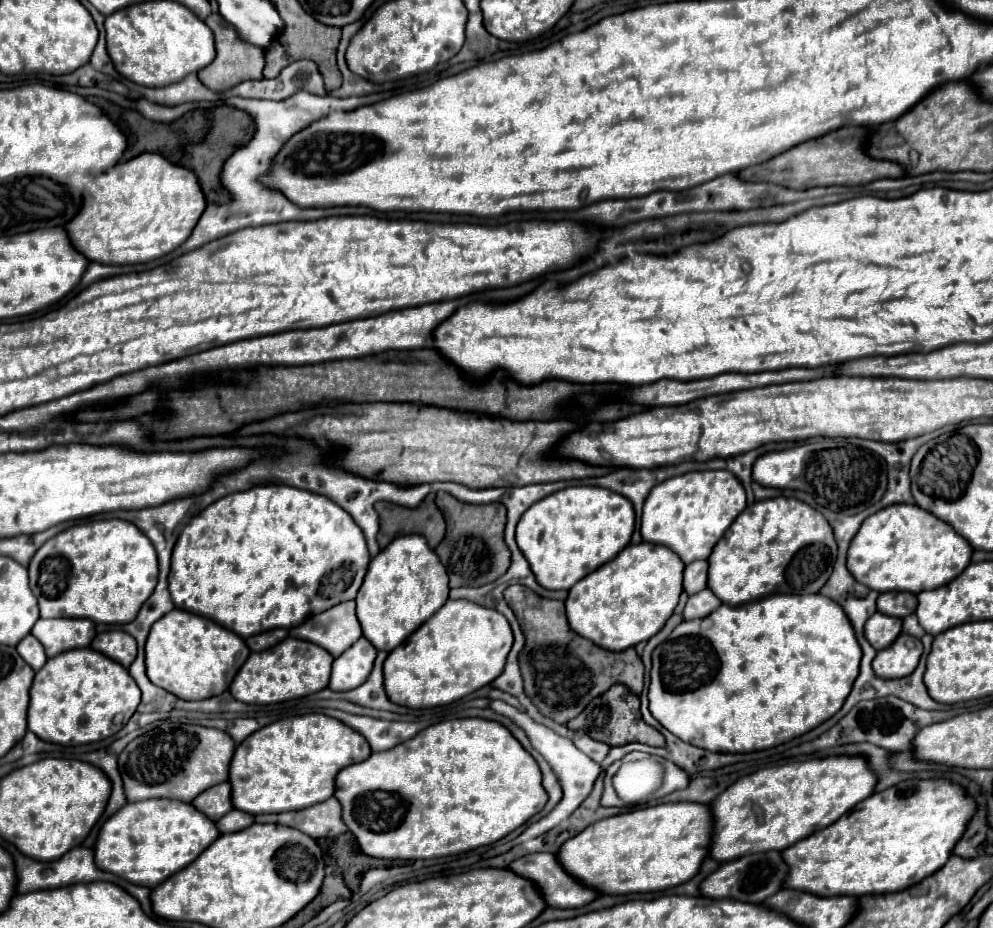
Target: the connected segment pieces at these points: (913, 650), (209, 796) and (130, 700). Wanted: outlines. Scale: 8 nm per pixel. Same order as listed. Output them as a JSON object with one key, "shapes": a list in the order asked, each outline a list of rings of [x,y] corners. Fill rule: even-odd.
{"shapes":[[[[900,634],[892,646],[880,650],[872,662],[872,668],[878,678],[904,678],[914,672],[920,662],[924,648],[918,638]]],[[[222,782],[218,786],[212,786],[212,788],[204,790],[204,794],[198,794],[192,800],[192,806],[196,806],[196,810],[200,810],[204,816],[208,816],[208,818],[212,818],[216,822],[228,810],[232,810],[230,784],[228,782]]],[[[76,648],[50,658],[30,688],[28,730],[40,740],[80,746],[114,736],[136,712],[140,688],[128,670],[92,648]]]]}

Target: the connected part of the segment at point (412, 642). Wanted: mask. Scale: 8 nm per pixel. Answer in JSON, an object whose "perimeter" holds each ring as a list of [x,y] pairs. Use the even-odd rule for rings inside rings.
{"perimeter":[[[448,600],[430,620],[426,620],[404,644],[392,650],[384,662],[384,688],[394,704],[408,708],[434,708],[460,700],[474,690],[490,684],[504,670],[506,656],[512,648],[512,630],[508,620],[480,604],[470,600]]]}

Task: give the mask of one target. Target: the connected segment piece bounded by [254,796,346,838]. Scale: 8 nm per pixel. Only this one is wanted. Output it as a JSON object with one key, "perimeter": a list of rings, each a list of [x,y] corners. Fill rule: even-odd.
{"perimeter":[[[334,796],[304,810],[282,812],[282,814],[262,814],[262,816],[254,816],[254,820],[292,826],[312,838],[338,836],[346,832],[346,826],[342,822],[342,808]]]}

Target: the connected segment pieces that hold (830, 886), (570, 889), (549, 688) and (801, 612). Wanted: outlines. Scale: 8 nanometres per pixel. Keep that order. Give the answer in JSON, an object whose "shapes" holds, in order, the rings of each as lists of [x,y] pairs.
{"shapes":[[[[904,780],[884,792],[878,792],[878,794],[872,794],[868,796],[864,802],[858,802],[858,806],[854,810],[850,810],[848,814],[844,814],[844,818],[840,818],[836,824],[824,828],[824,830],[818,830],[816,834],[810,834],[808,838],[796,842],[796,846],[784,850],[784,862],[788,862],[788,884],[784,884],[784,888],[790,888],[790,890],[800,890],[800,892],[808,892],[808,894],[816,894],[816,896],[866,896],[866,894],[890,894],[890,892],[900,892],[908,886],[914,886],[916,882],[922,882],[926,876],[934,874],[936,870],[940,870],[946,860],[950,858],[950,852],[952,852],[952,846],[960,840],[960,834],[964,834],[964,826],[968,824],[968,818],[972,818],[976,810],[976,804],[972,798],[968,798],[964,794],[964,790],[948,780]]],[[[548,852],[526,854],[524,858],[510,862],[508,870],[532,880],[536,888],[540,888],[540,894],[544,894],[544,902],[548,902],[550,908],[580,908],[598,896],[598,892],[572,878],[558,864],[556,856]]],[[[508,586],[504,590],[504,596],[526,636],[526,644],[520,652],[524,692],[544,716],[552,718],[558,724],[566,724],[568,720],[578,716],[592,698],[604,694],[612,684],[624,684],[636,696],[642,692],[644,664],[634,648],[610,652],[578,636],[566,622],[564,602],[540,598],[526,586]]],[[[772,594],[772,596],[762,598],[758,602],[748,602],[748,604],[736,606],[736,608],[722,604],[718,610],[714,610],[710,616],[706,616],[700,622],[700,630],[698,630],[698,620],[686,620],[686,622],[678,624],[674,628],[674,632],[670,634],[670,638],[654,650],[650,690],[648,690],[650,712],[666,730],[676,734],[678,738],[684,738],[684,742],[692,742],[704,750],[732,752],[732,754],[766,750],[766,748],[784,744],[800,734],[806,734],[812,728],[816,728],[818,724],[826,722],[830,716],[834,716],[842,708],[844,700],[848,698],[848,694],[852,690],[852,684],[854,684],[858,670],[860,670],[860,660],[862,660],[862,650],[860,650],[860,644],[854,636],[848,616],[844,614],[844,610],[840,610],[840,606],[836,602],[832,602],[830,598],[824,598],[822,594],[810,594],[810,596],[808,594],[804,594],[804,596]]]]}

